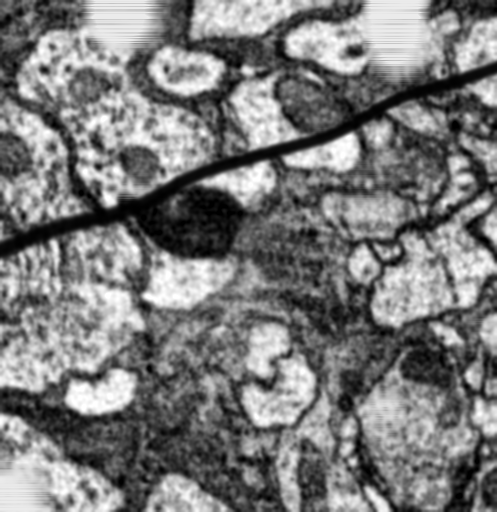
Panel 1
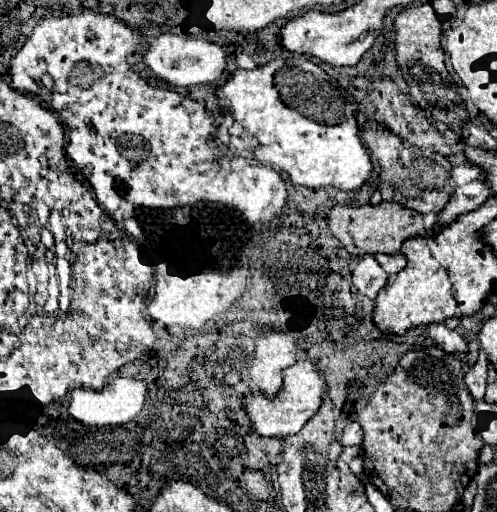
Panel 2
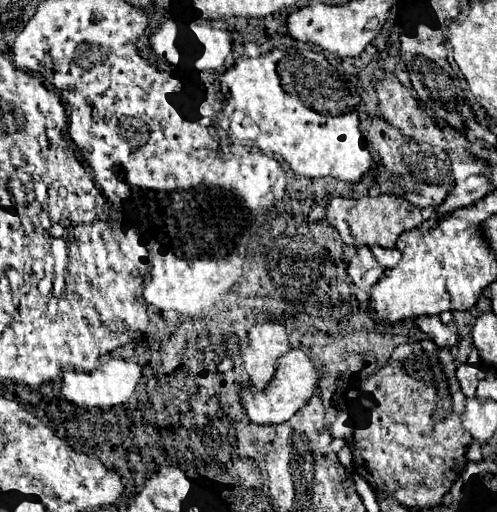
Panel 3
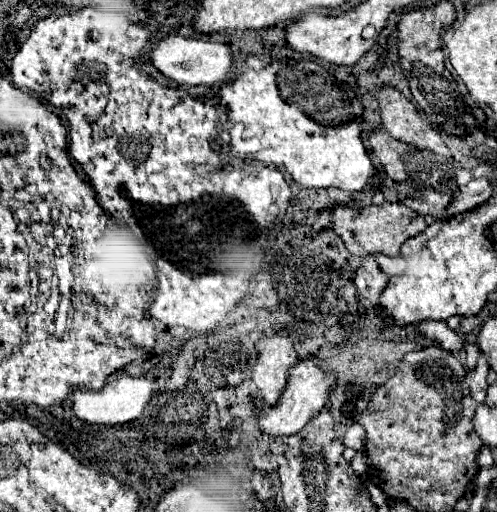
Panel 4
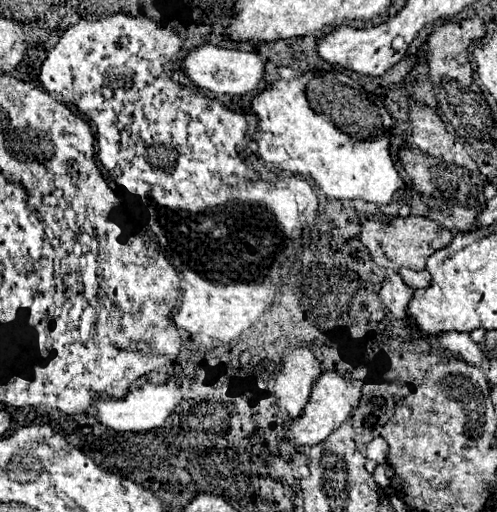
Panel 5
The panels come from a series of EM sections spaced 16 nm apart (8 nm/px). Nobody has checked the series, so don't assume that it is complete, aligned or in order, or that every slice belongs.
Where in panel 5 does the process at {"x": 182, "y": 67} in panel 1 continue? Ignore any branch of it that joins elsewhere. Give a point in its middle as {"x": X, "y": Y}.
{"x": 215, "y": 69}

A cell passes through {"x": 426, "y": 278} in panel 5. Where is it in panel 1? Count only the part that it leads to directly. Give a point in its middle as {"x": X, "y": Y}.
{"x": 387, "y": 252}

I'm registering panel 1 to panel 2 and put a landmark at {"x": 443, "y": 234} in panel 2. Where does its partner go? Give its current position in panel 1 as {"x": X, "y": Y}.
{"x": 439, "y": 225}

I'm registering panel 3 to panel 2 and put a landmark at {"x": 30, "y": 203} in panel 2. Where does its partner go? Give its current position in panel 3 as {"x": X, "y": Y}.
{"x": 28, "y": 182}

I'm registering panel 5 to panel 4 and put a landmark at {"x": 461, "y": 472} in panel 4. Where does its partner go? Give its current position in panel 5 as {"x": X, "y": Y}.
{"x": 482, "y": 486}

